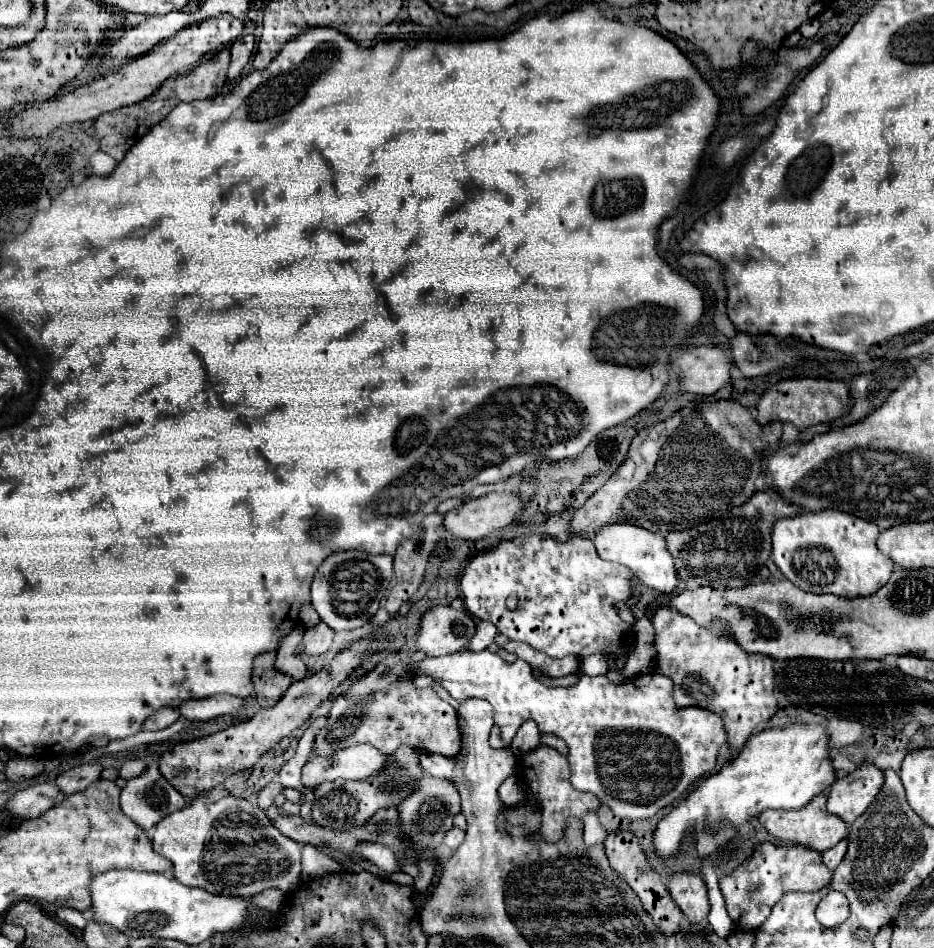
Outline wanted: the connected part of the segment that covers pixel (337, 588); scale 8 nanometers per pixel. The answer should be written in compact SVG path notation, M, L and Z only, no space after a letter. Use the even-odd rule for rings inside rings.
M347 550L329 556L315 574L311 586L313 608L331 630L355 630L369 624L381 606L393 578L393 556Z

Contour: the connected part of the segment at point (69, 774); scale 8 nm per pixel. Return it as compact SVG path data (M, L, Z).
M83 764L75 766L71 770L65 770L59 774L59 780L55 780L63 794L75 794L85 790L91 782L95 782L103 772L101 764Z

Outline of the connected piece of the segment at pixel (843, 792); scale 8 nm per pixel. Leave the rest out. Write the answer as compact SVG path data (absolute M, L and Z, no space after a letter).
M865 762L849 776L839 778L831 786L827 798L827 810L845 820L847 824L853 824L875 800L877 792L881 790L881 784L883 784L883 772L875 764Z

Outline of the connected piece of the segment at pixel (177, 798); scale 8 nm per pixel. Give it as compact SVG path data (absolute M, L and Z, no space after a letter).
M151 762L147 770L127 780L121 792L121 810L143 830L151 830L165 816L187 806L187 800L161 776L157 762Z

